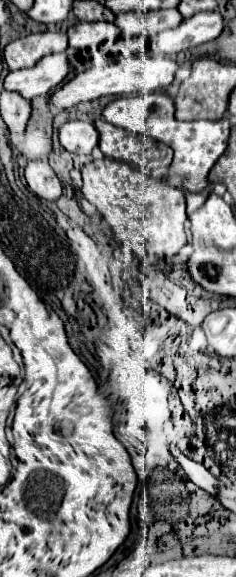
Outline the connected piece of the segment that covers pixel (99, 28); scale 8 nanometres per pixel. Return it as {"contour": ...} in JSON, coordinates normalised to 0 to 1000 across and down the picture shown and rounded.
{"contour":[[[331,36],[288,50],[288,68],[314,85],[364,85],[381,78],[424,78],[449,68],[492,68],[508,61],[508,50],[483,40],[373,40]]]}

